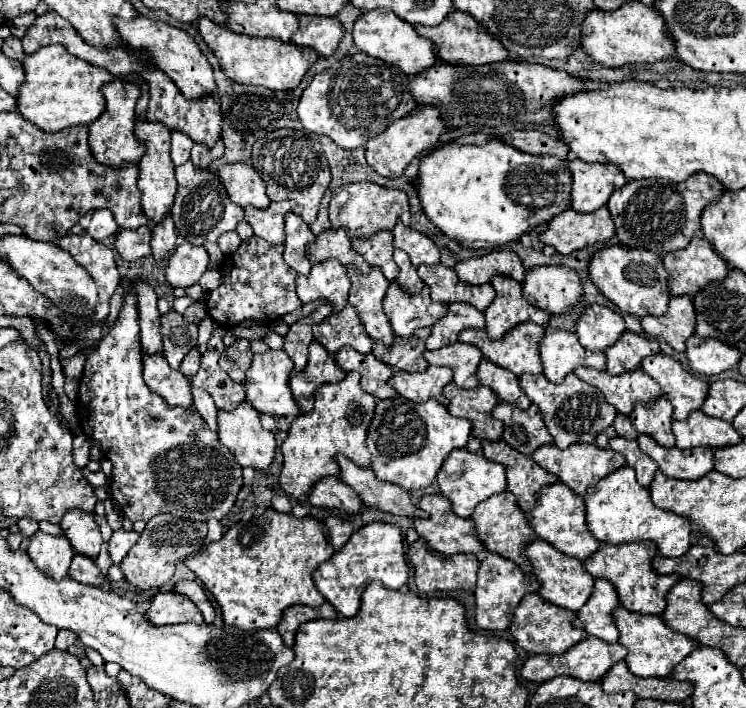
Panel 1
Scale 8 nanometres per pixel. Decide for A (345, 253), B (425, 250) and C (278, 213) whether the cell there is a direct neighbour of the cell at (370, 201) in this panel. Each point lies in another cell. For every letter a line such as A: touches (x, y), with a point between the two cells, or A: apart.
A: touches (344, 230)
B: touches (403, 224)
C: apart

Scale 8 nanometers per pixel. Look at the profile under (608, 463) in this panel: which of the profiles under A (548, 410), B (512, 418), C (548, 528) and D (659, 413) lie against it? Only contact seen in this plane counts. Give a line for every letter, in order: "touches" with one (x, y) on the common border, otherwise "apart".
A: touches (573, 444)
B: touches (540, 447)
C: touches (570, 488)
D: apart

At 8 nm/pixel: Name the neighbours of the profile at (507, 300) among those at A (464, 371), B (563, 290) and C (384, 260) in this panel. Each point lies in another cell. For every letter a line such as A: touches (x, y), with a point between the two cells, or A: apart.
A: apart
B: touches (531, 303)
C: apart

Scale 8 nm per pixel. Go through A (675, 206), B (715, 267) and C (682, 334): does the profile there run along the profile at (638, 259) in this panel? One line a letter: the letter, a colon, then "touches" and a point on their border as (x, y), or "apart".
A: touches (641, 248)
B: touches (667, 276)
C: touches (658, 315)

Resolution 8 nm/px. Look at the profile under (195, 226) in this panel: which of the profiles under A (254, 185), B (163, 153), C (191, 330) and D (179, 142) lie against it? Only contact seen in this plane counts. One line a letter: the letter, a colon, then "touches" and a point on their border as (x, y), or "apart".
A: touches (227, 192)
B: touches (176, 189)
C: apart
D: touches (182, 163)

